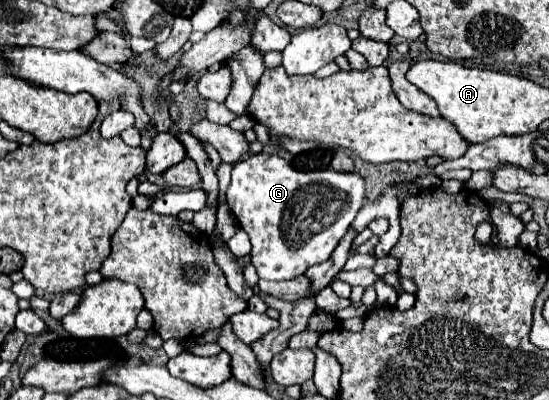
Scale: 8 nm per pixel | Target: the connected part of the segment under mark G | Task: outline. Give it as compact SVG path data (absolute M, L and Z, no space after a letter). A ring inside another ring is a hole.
M265 152L247 156L233 166L227 194L233 216L251 238L253 266L257 268L259 278L265 280L289 280L301 276L307 268L325 262L343 234L347 234L363 200L365 180L355 172L337 172L331 168L303 172L281 156ZM239 182L245 182L245 194L241 196ZM307 194L311 194L311 202L305 202Z

